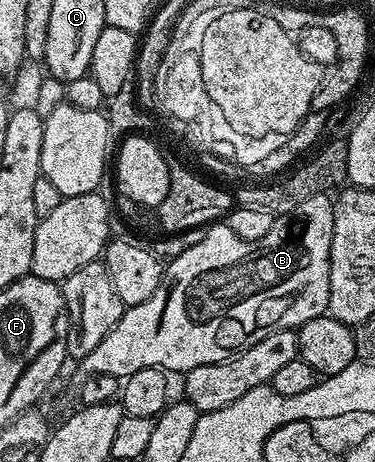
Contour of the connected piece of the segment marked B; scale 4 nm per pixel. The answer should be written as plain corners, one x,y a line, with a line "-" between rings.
318,194
310,199
305,199
304,203
300,203
298,207
288,211
287,214
275,216
272,231
268,231
268,235
264,235
264,239
259,241
245,241
236,235
232,235
232,227
228,227
225,223
211,224
206,229
204,239
200,239
200,243
192,243
192,247
188,247
188,251
169,258
162,275
160,287
154,292
152,299
144,299
139,301
137,305
129,306
116,323
116,327
112,327
112,331
108,331
108,335
104,335
104,339
100,339
96,351
92,351
87,357
81,358
81,368
86,368
85,372
90,375
99,373
100,375
112,375
119,379
131,377
141,369
160,369
169,371
171,374
174,372
178,373
178,375
184,375
190,369
195,369
201,365
226,361
228,358
233,357
235,353
245,349
247,345
255,345
257,341
264,339
264,335
272,335
272,331
280,331
281,329
297,330
298,326
323,316
328,310
333,222
334,201
327,194

